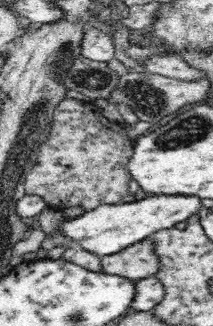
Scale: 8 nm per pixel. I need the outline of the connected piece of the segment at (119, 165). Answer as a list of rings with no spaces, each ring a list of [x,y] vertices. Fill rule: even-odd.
[[[64,99],[55,108],[49,137],[41,145],[34,167],[25,174],[25,193],[41,196],[47,205],[59,209],[83,207],[91,211],[98,205],[119,204],[129,189],[125,165],[133,147],[126,126],[106,118],[93,101]]]

